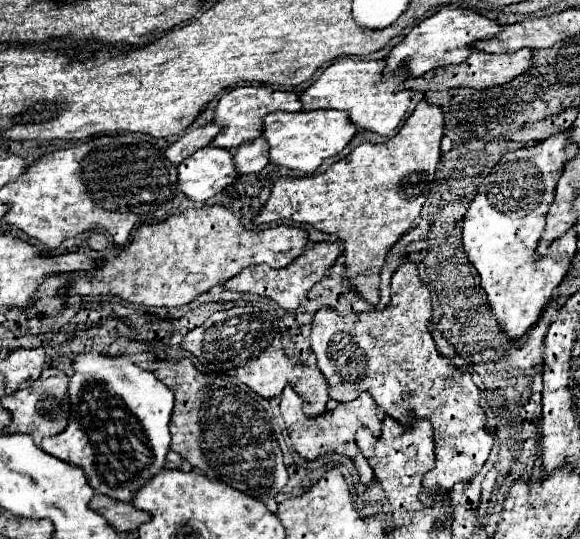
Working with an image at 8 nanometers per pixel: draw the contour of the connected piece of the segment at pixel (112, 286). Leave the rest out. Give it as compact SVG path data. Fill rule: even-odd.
M221 205L189 209L161 223L141 225L125 247L109 245L105 259L111 267L91 275L91 287L75 279L77 289L73 289L73 295L117 295L139 305L183 307L247 267L267 263L281 269L305 253L307 247L307 231L299 227L282 224L265 231L249 231L231 209Z

